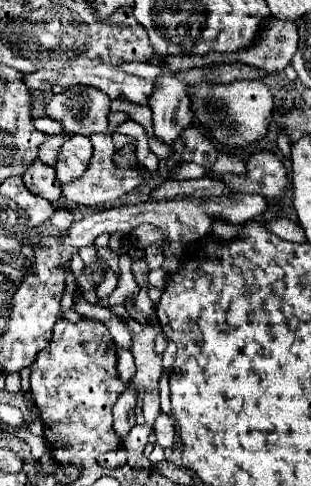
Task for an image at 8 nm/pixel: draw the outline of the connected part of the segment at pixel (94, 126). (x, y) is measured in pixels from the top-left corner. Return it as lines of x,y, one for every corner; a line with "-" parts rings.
80,85
72,89
54,95
52,101
46,103
46,115
62,125
62,133
66,137
72,135
90,137
94,133
106,131
110,99
104,93
98,93
98,89

